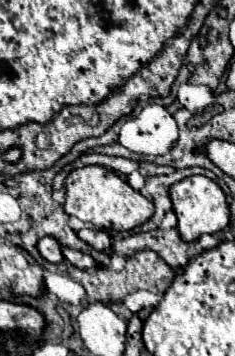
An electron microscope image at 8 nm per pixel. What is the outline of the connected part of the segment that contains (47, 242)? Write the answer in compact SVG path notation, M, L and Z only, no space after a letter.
M44 236L38 242L38 252L42 254L42 258L46 258L52 264L60 264L64 260L62 256L62 246L58 244L58 240L54 236Z

